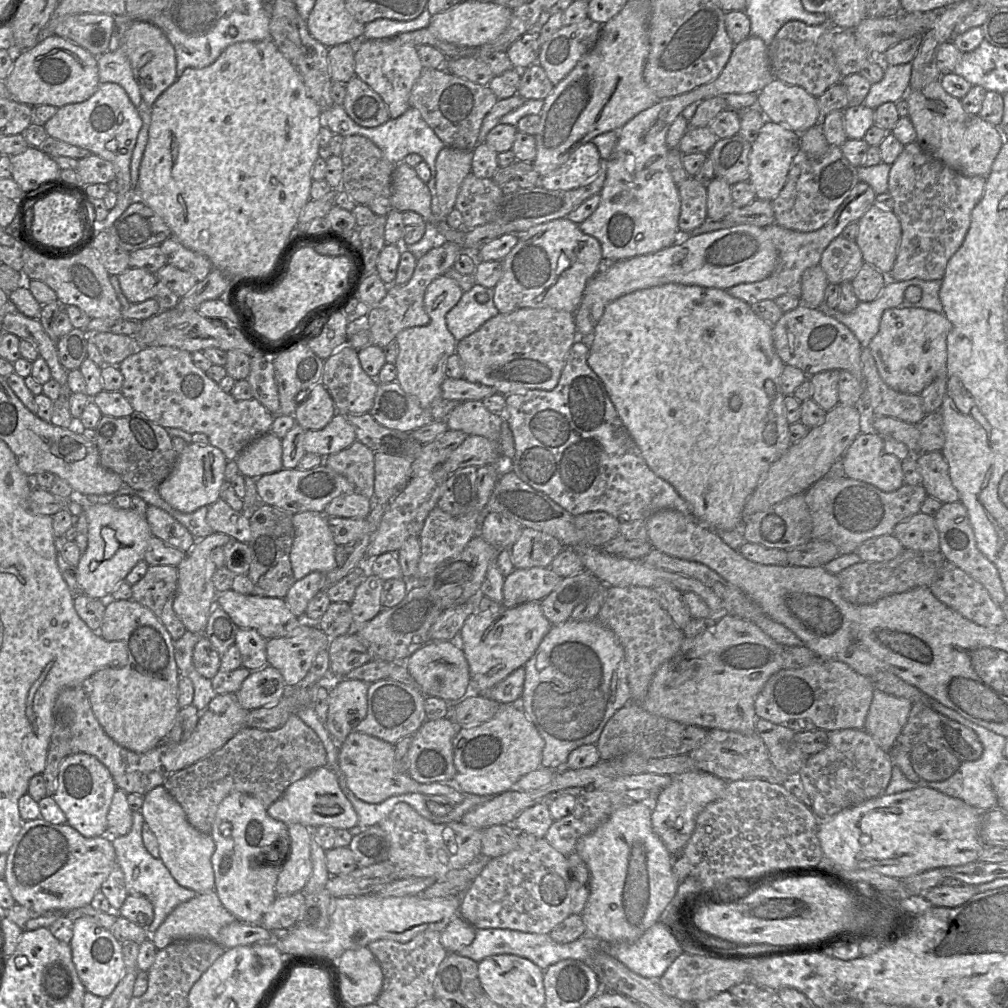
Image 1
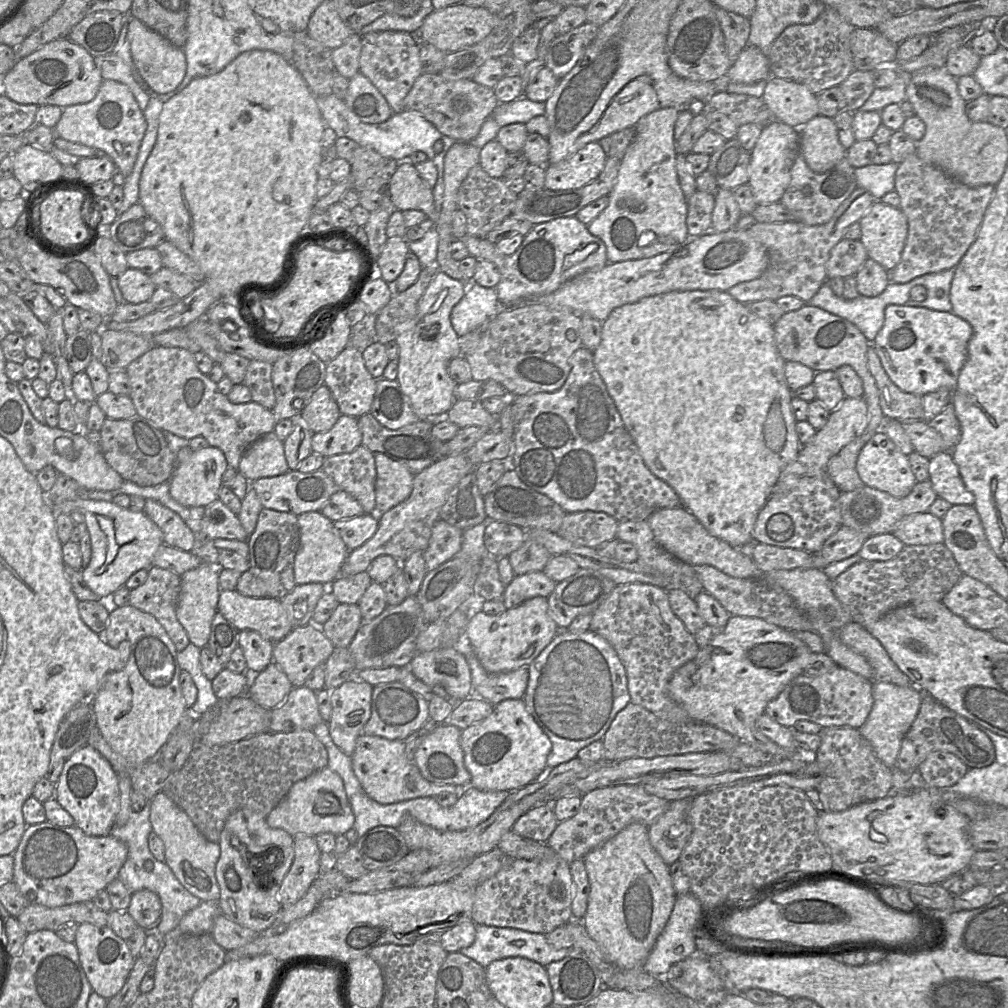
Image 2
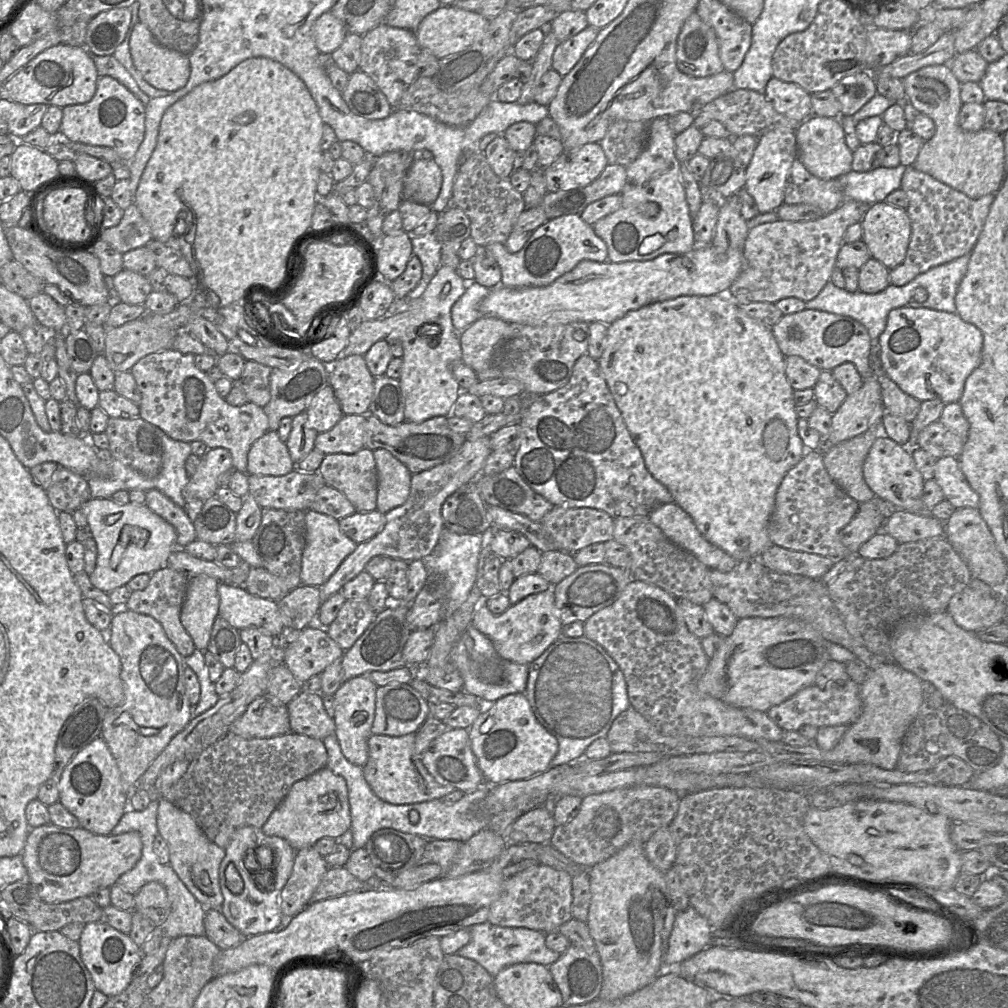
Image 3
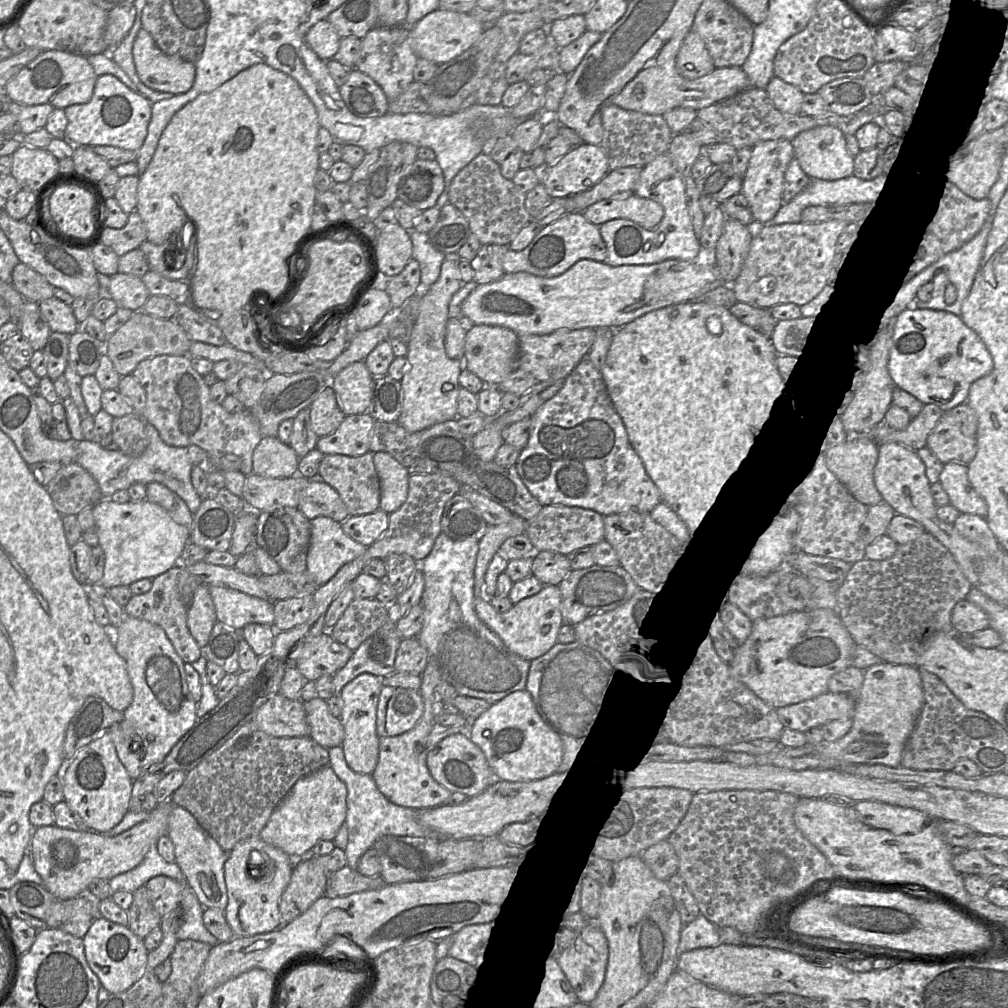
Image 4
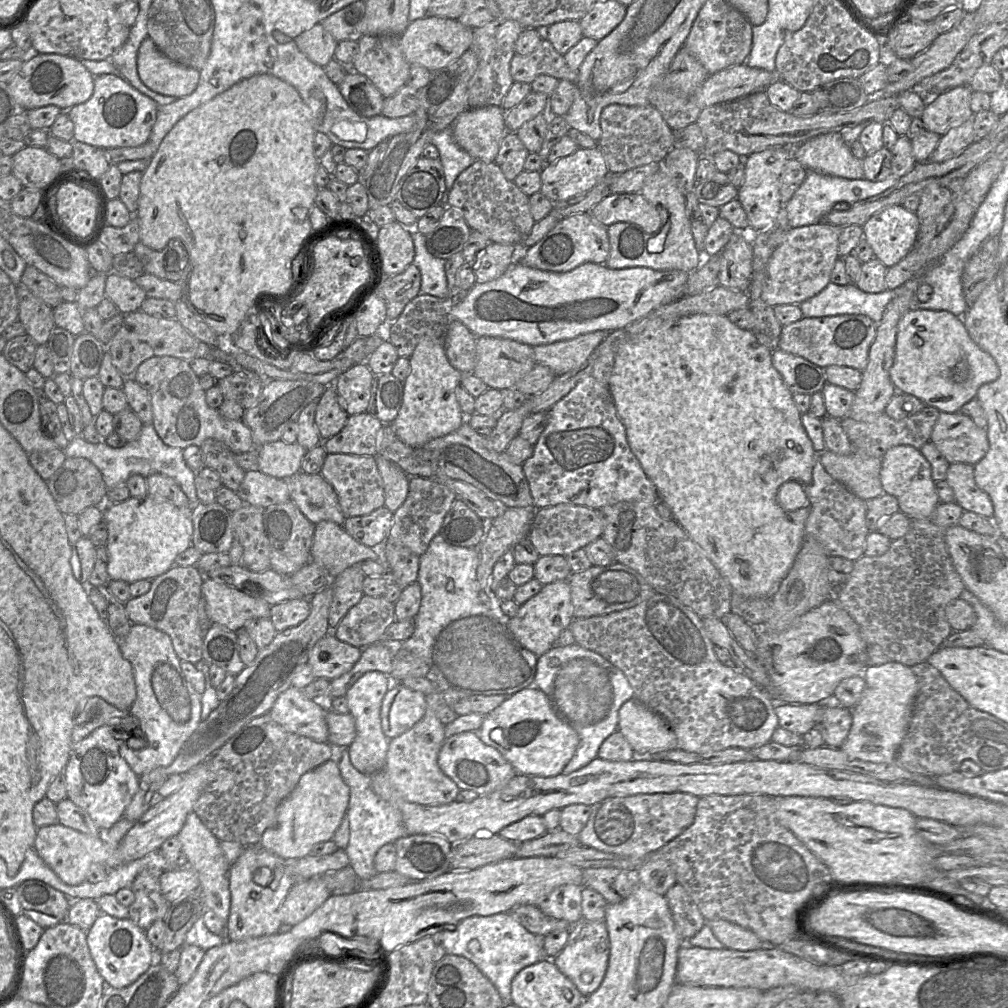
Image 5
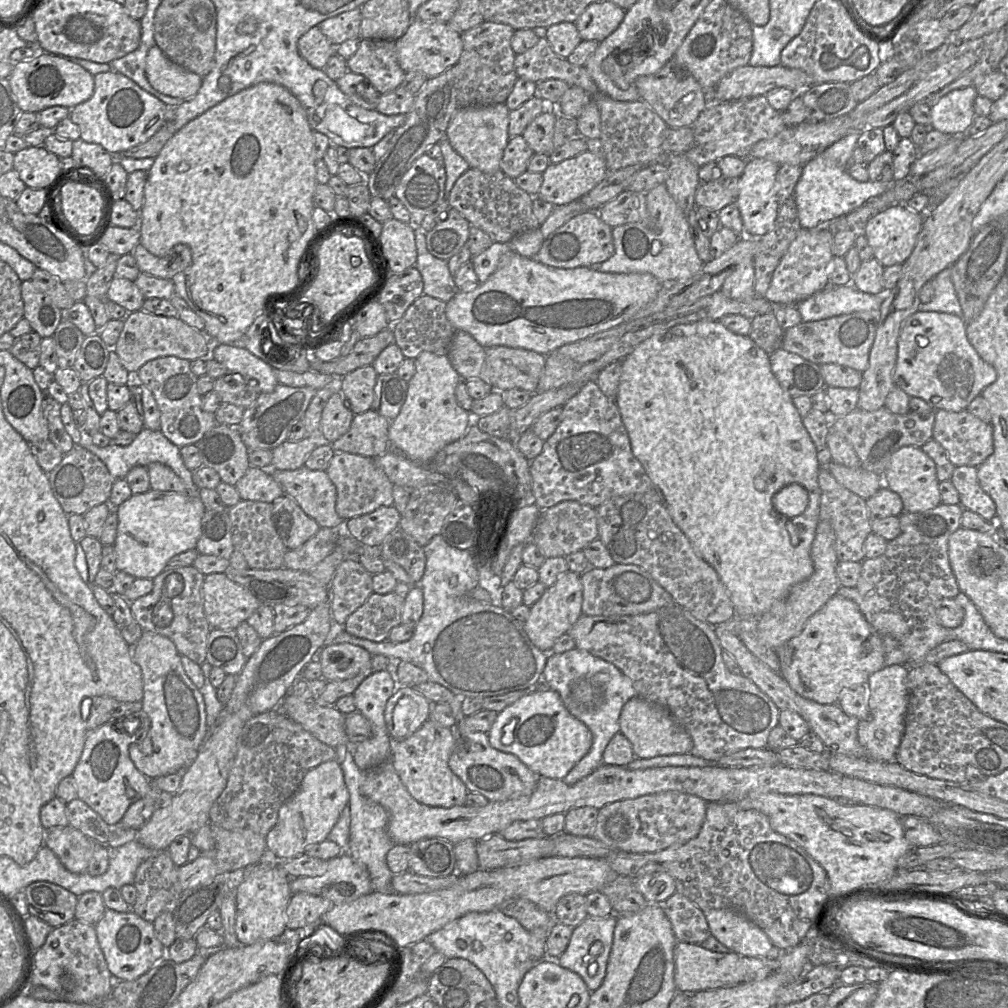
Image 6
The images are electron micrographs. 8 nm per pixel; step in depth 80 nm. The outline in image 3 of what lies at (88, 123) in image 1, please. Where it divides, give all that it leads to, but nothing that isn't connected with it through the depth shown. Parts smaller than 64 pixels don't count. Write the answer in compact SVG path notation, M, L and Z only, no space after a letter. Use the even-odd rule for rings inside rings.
M110 76L98 78L95 94L90 101L65 106L62 114L59 139L110 147L128 165L144 139L145 106L130 90Z

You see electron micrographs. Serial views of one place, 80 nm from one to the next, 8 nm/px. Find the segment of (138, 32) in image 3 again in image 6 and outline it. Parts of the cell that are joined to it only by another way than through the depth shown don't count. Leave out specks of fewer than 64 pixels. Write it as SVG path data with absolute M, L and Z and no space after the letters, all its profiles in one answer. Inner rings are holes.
M156 45L148 50L145 74L154 89L176 98L194 97L202 84L201 76L171 61Z

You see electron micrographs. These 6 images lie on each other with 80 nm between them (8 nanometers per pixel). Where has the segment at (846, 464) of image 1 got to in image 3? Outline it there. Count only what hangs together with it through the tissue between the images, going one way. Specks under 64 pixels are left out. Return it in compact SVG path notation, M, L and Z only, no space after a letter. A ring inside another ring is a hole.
M881 433L873 442L864 461L863 476L875 496L889 502L897 510L929 513L922 501L925 480L916 468L910 446L902 446Z

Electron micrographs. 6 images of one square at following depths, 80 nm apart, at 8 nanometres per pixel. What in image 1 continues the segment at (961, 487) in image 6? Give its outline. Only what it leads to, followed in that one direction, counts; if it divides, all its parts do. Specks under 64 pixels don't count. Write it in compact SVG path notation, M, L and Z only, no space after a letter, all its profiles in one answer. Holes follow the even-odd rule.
M942 452L919 453L917 463L922 476L921 485L925 488L927 495L942 504L961 501L960 494L950 478L949 465Z

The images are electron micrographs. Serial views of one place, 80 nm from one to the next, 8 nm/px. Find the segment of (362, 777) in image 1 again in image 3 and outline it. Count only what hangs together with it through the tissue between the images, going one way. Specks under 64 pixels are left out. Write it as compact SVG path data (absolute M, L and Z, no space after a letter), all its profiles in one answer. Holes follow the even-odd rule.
M416 733L392 737L371 735L368 739L368 760L363 775L372 791L381 800L395 805L414 804L441 799L455 791L453 786L439 784L415 755Z

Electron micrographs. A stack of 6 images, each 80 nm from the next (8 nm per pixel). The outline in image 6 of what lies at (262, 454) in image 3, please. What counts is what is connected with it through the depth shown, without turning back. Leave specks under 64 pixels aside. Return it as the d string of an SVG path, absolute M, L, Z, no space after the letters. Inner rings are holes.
M304 438L298 442L285 441L272 449L272 461L269 469L296 470L304 465L310 453L324 442L320 438Z

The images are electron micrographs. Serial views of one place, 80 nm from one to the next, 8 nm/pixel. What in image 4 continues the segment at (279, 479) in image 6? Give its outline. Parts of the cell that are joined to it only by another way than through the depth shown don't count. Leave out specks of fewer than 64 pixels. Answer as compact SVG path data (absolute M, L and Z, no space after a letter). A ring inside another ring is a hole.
M318 477L309 480L301 494L298 509L309 520L325 516L343 523L350 517L339 493Z

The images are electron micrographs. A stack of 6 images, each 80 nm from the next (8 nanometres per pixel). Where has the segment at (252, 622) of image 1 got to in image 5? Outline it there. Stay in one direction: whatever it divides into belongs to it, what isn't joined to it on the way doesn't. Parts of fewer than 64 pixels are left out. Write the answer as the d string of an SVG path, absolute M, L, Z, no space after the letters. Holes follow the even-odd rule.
M204 578L202 597L211 623L220 624L233 632L243 628L250 619L271 616L271 605L266 601L211 578Z

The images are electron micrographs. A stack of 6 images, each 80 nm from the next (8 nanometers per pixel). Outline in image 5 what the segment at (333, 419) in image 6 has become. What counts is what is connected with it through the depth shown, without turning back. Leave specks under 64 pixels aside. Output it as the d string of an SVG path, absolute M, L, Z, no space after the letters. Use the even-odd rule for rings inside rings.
M333 385L326 386L318 399L315 424L322 441L340 432L346 425L349 415L341 407Z

